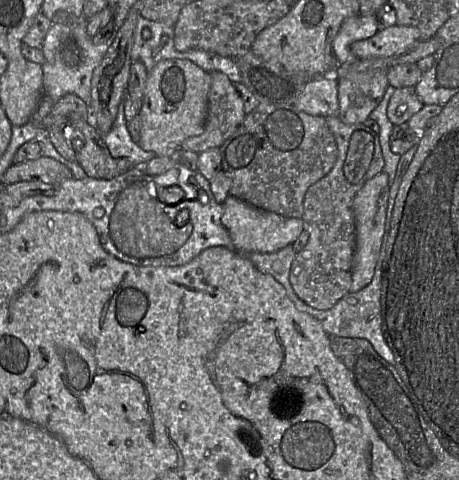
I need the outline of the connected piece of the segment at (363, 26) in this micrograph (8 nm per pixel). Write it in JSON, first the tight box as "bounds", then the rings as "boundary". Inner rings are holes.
{"bounds":[333,14,378,65],"boundary":[[[358,14],[346,18],[333,40],[335,64],[350,65],[358,59],[351,51],[352,43],[368,39],[378,32],[376,16]]]}

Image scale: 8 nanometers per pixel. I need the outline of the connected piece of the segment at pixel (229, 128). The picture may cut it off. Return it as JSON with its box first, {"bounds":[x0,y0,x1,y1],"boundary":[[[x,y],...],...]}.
{"bounds":[181,71,245,154],"boundary":[[[219,71],[210,72],[209,75],[211,84],[204,131],[198,136],[187,138],[181,150],[199,154],[211,148],[220,148],[245,119],[243,101],[234,84]]]}

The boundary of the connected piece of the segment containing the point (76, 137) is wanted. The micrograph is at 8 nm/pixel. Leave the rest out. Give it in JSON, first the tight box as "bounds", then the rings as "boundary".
{"bounds":[62,114,133,179],"boundary":[[[78,114],[67,116],[62,134],[76,152],[76,162],[88,177],[112,179],[133,167],[127,158],[113,158],[102,135]]]}

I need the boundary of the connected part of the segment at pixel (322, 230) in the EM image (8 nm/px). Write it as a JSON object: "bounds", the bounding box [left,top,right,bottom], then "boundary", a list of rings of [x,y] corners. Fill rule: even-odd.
{"bounds":[289,117,385,310],"boundary":[[[338,117],[325,118],[335,138],[338,157],[331,171],[305,194],[302,221],[309,239],[304,249],[296,254],[289,274],[298,298],[317,310],[331,309],[350,293],[356,249],[353,200],[368,180],[382,172],[385,164],[378,135],[370,128],[364,124],[346,125]]]}

